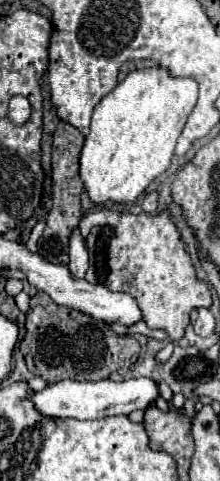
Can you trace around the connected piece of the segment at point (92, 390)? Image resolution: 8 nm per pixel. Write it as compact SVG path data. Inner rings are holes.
M140 377L140 379L128 379L128 381L58 381L46 385L42 391L32 391L28 399L34 403L34 407L50 419L100 419L100 417L110 417L110 415L128 415L134 409L146 409L154 403L158 397L158 385L152 379Z

